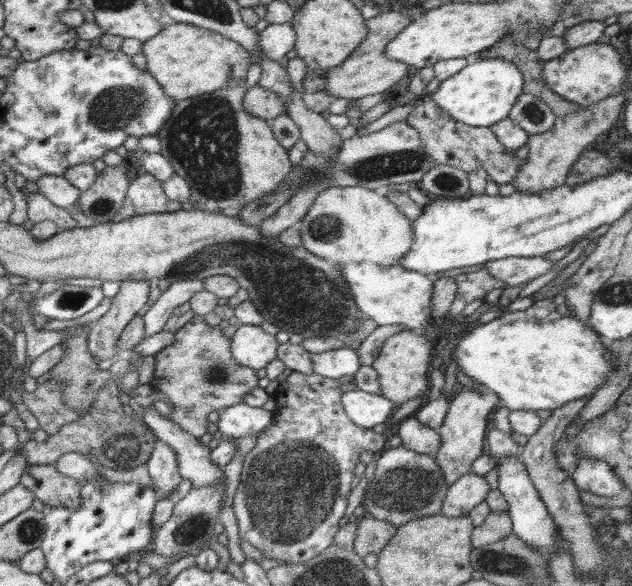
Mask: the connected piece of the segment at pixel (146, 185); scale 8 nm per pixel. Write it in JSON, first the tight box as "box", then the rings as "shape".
{"box":[115,172,184,222],"shape":[[[139,172],[137,176],[131,177],[126,199],[115,221],[121,222],[144,214],[172,213],[184,207],[178,200],[166,196],[158,178]]]}

